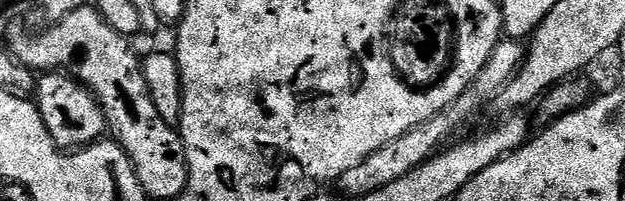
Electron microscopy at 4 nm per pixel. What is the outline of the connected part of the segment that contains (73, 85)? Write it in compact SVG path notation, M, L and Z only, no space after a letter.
M46 71L38 77L36 104L44 119L44 127L54 144L63 151L77 151L103 140L107 136L106 116L98 100L90 94L86 86L69 73Z

